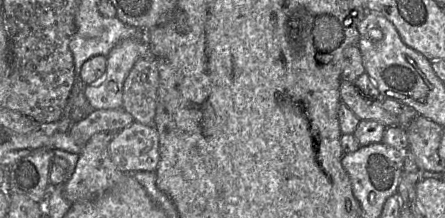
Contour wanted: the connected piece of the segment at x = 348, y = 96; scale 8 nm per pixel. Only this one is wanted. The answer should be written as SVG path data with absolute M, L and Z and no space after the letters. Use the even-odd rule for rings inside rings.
M341 81L339 93L341 103L345 104L358 119L376 121L386 128L399 126L397 117L382 107L380 98L364 96L355 84Z

